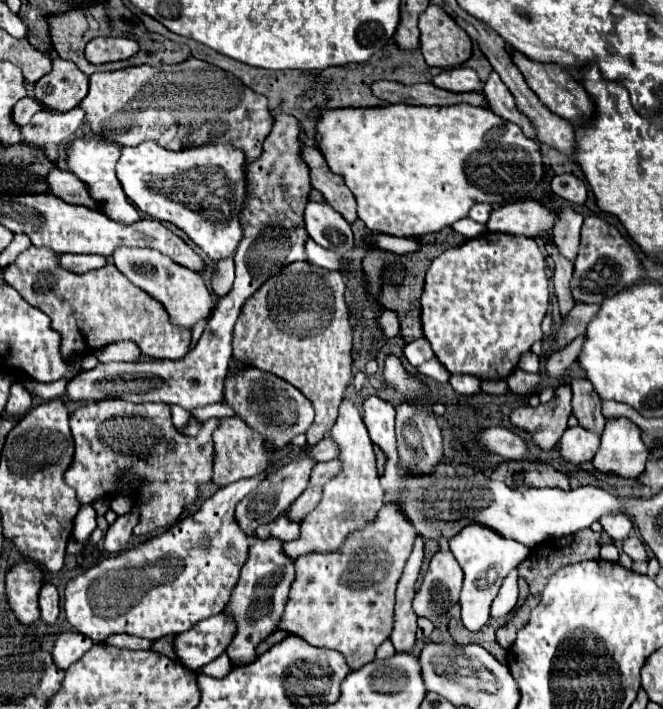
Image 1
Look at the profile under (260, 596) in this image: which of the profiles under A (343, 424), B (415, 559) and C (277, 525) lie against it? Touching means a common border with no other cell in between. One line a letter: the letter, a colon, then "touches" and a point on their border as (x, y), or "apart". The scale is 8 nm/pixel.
A: touches (285, 554)
B: apart
C: touches (269, 538)

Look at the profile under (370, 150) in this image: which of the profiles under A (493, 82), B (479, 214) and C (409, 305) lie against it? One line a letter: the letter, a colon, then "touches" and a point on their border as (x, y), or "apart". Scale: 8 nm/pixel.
A: touches (513, 123)
B: touches (476, 203)
C: touches (436, 231)

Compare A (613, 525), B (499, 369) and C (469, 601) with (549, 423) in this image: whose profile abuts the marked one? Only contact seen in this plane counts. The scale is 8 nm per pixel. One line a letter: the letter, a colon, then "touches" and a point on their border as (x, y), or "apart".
A: apart
B: apart
C: apart

